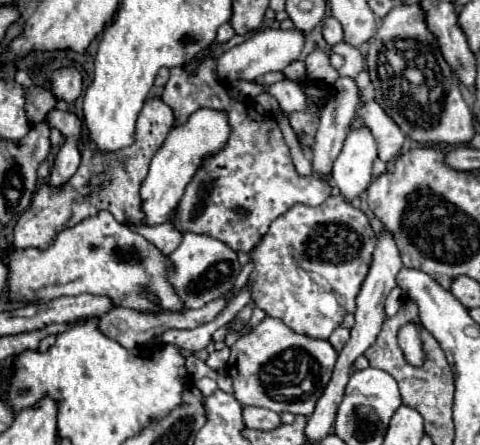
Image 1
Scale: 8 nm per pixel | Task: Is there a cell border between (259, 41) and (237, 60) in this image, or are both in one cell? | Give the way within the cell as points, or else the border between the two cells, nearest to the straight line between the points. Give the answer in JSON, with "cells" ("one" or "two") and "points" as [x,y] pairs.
{"cells":"one","points":[[252,52]]}

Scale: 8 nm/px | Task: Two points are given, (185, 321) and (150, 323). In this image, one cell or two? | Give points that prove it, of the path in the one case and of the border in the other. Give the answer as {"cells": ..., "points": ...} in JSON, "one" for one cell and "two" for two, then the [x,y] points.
{"cells":"one","points":[[168,322]]}

